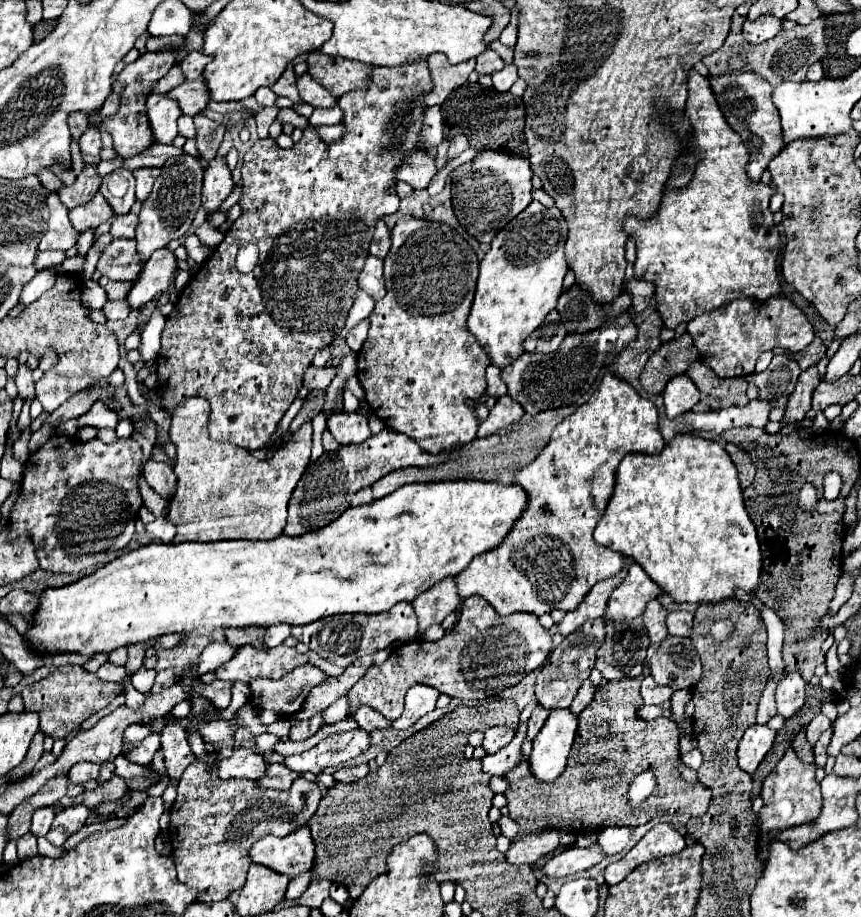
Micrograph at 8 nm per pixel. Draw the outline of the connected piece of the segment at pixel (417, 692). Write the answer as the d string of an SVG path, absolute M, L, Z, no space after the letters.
M422 683L412 685L406 693L404 713L396 721L392 721L392 727L394 729L408 729L410 725L414 725L420 717L434 711L438 695L440 695L438 689L434 689L430 685L422 685Z

